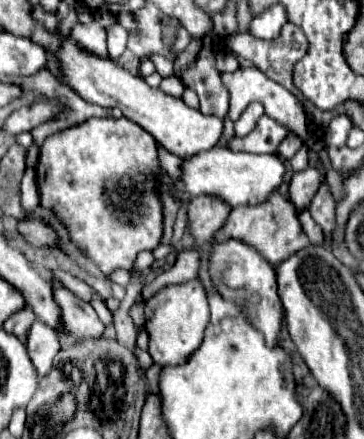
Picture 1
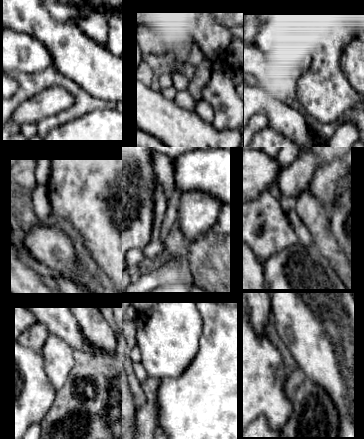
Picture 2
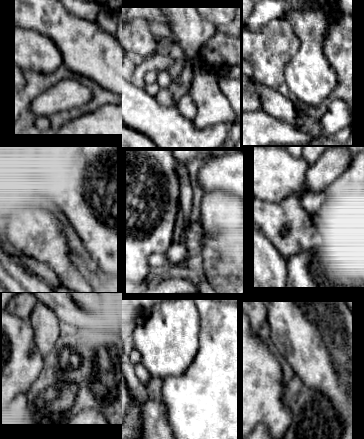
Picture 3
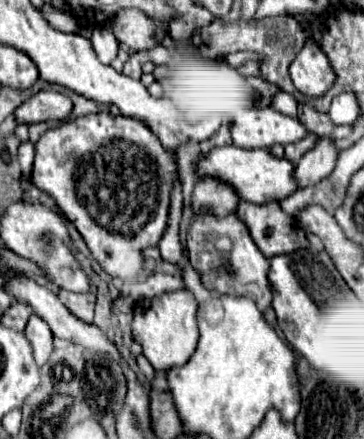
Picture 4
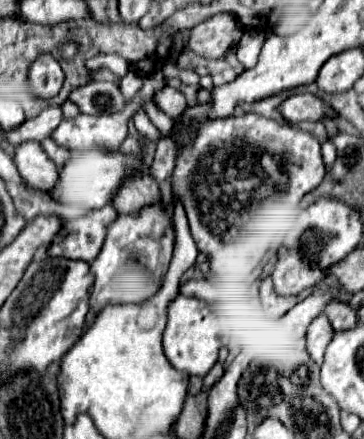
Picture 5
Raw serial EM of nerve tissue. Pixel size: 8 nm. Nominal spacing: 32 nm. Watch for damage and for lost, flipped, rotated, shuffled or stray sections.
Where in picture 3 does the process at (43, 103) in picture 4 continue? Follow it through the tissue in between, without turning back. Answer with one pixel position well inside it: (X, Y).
(68, 94)

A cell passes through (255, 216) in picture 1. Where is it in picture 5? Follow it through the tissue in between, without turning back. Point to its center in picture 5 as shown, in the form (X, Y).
(80, 240)

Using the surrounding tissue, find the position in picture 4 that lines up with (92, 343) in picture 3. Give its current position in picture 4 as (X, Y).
(87, 356)

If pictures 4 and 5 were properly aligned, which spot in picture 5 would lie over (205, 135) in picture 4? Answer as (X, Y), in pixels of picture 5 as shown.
(150, 139)

